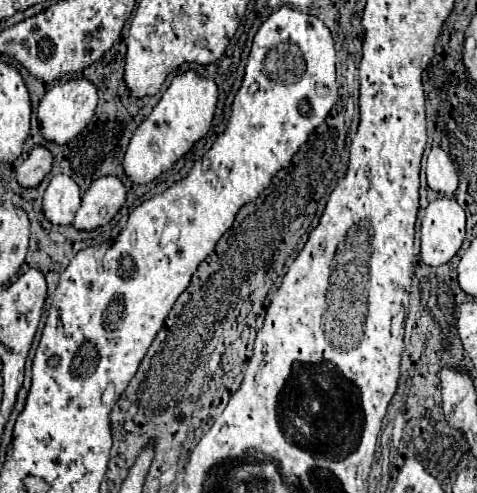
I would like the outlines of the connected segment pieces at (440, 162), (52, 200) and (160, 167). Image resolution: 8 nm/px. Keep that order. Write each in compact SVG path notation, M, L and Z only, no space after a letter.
M432 147L426 159L426 177L428 187L436 193L442 193L444 197L452 197L458 187L458 171L448 153L440 147Z
M62 173L56 175L44 193L42 203L44 217L52 225L72 225L78 207L80 207L78 185L68 175Z
M186 71L182 75L176 75L172 85L166 89L154 111L148 119L134 131L130 145L124 155L124 171L134 183L150 183L158 179L164 171L172 169L174 163L186 155L198 139L202 139L214 117L218 101L218 87L212 79L202 79L194 71Z

